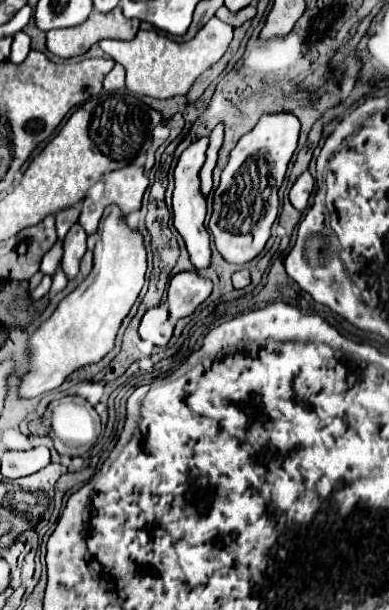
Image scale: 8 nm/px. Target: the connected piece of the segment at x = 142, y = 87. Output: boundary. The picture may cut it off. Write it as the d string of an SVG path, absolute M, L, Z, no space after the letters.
M212 17L188 43L176 43L168 37L158 35L156 31L140 29L136 37L130 41L102 39L100 47L104 53L108 53L116 63L120 63L126 69L126 87L132 93L156 99L168 99L174 95L186 95L196 77L224 55L230 41L232 41L232 27L228 23L222 23L218 17Z

